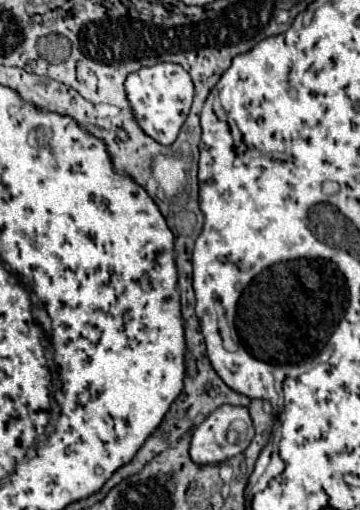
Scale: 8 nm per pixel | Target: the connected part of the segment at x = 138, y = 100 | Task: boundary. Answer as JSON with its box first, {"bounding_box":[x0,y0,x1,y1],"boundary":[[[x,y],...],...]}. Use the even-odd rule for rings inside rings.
{"bounding_box":[124,63,194,145],"boundary":[[[158,63],[154,67],[142,67],[126,77],[124,87],[134,121],[140,125],[140,129],[154,141],[162,145],[172,145],[182,123],[188,117],[194,97],[194,85],[184,67],[180,67],[178,63]]]}

